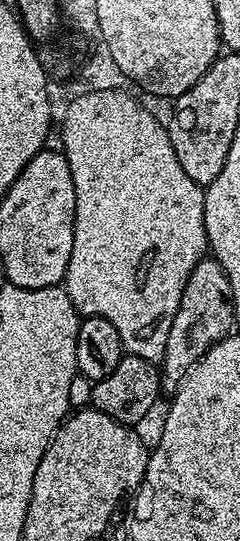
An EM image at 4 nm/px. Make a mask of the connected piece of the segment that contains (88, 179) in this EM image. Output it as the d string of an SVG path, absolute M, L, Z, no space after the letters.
M112 88L103 89L101 92L90 91L84 96L76 97L69 105L65 121L59 128L60 135L64 138L62 150L66 161L70 165L70 177L74 177L74 197L76 198L76 212L74 213L74 249L70 249L70 265L64 275L62 284L64 292L70 297L74 309L81 316L106 317L114 329L118 329L120 340L125 352L137 355L146 361L156 363L163 360L166 349L166 337L170 337L170 325L178 313L178 305L182 301L182 289L186 289L186 281L198 265L200 259L205 258L208 251L208 238L204 224L204 193L205 188L199 183L190 181L182 169L178 157L174 153L174 145L168 136L168 129L143 107L141 100L132 96L128 89Z

